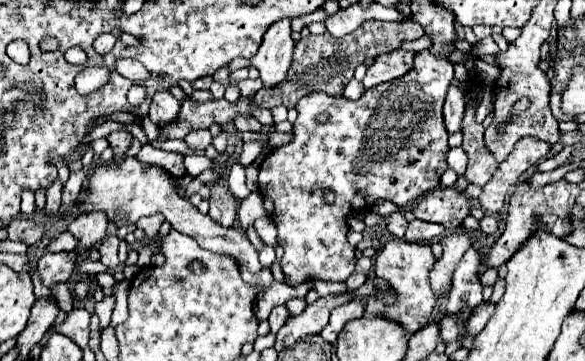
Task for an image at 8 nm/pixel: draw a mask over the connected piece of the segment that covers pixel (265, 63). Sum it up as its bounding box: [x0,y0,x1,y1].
[228,20,294,88]

